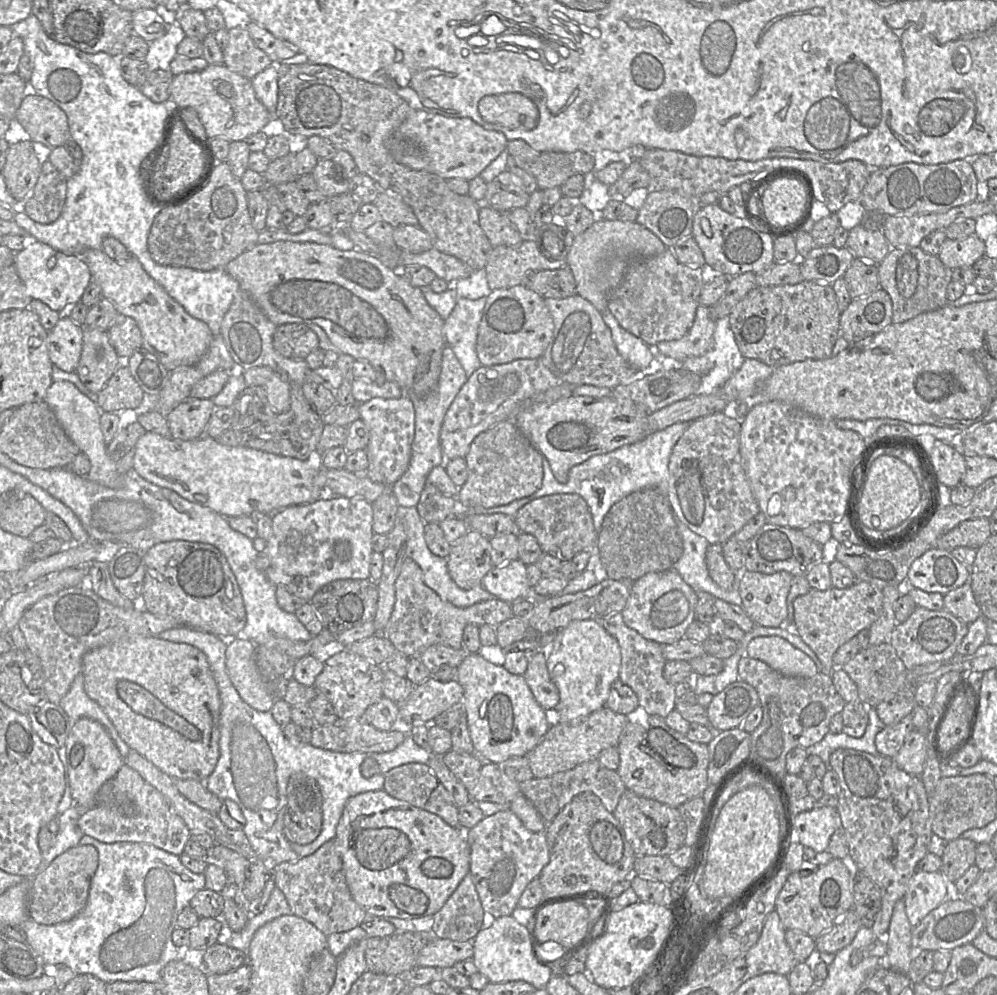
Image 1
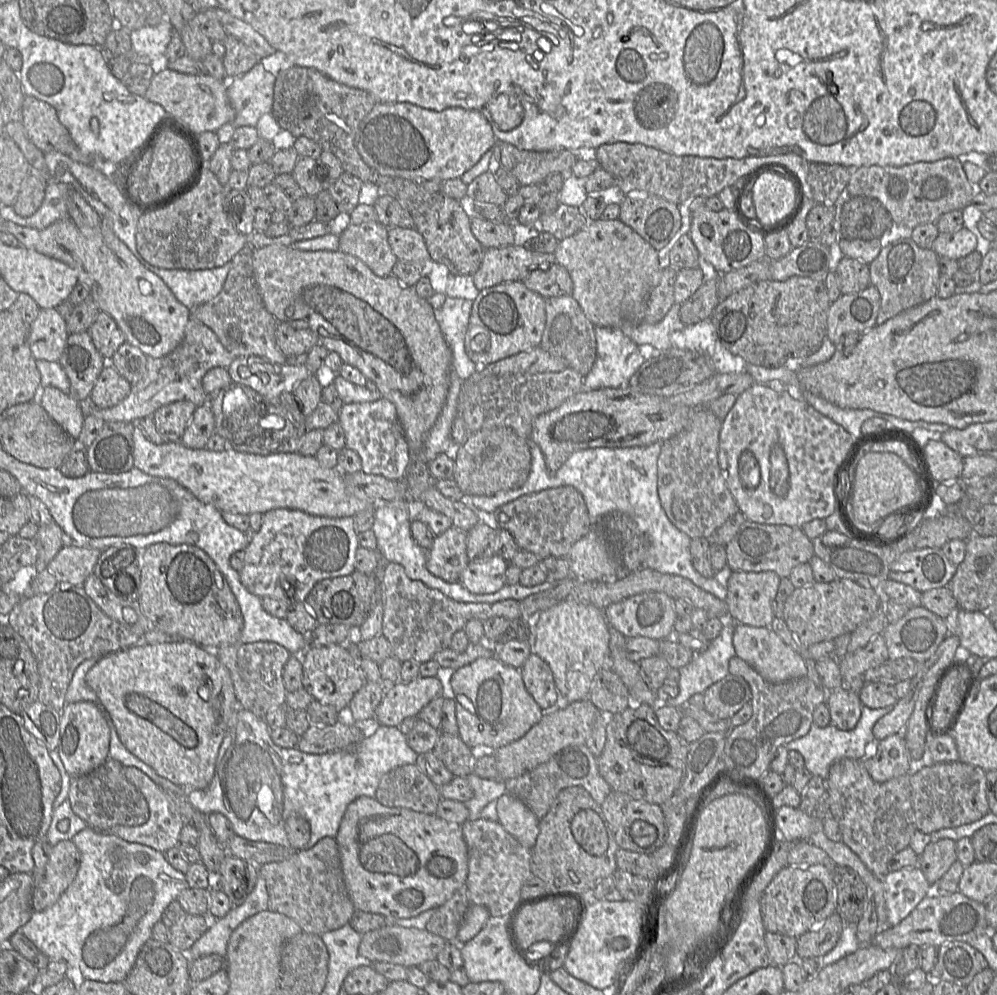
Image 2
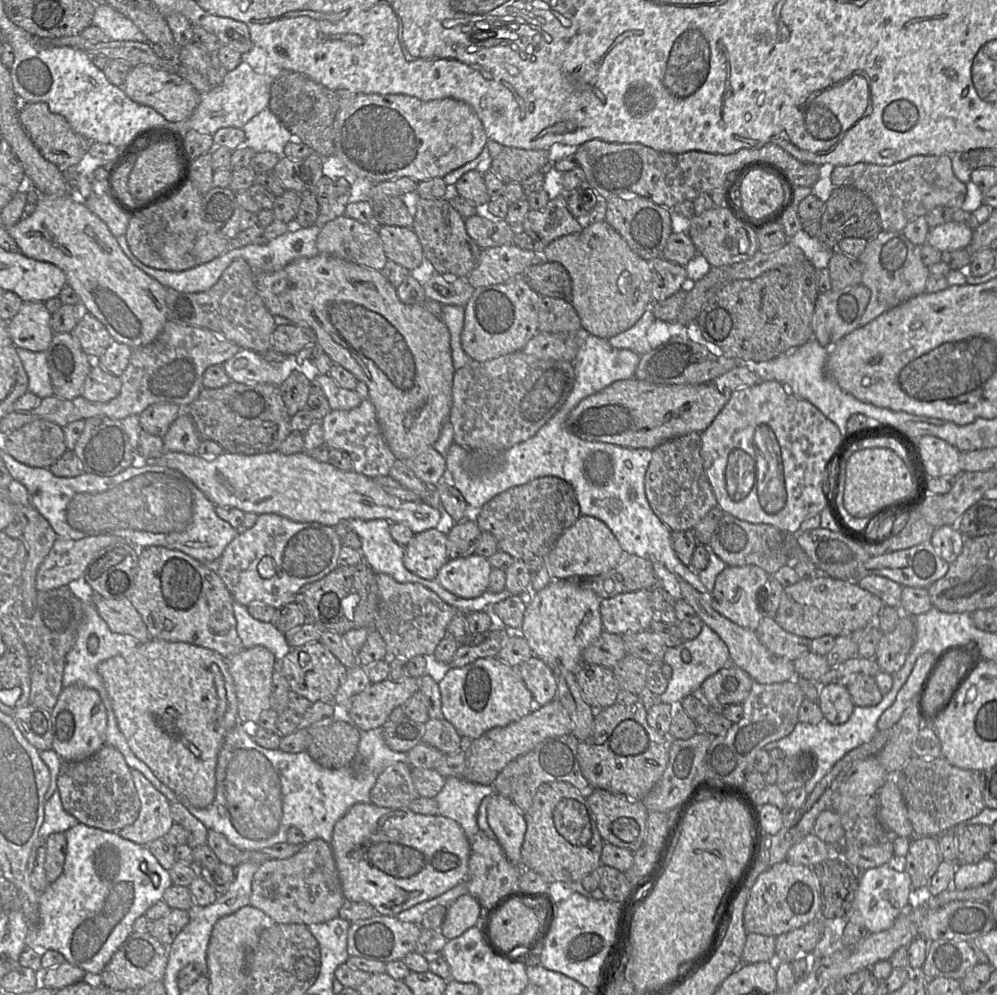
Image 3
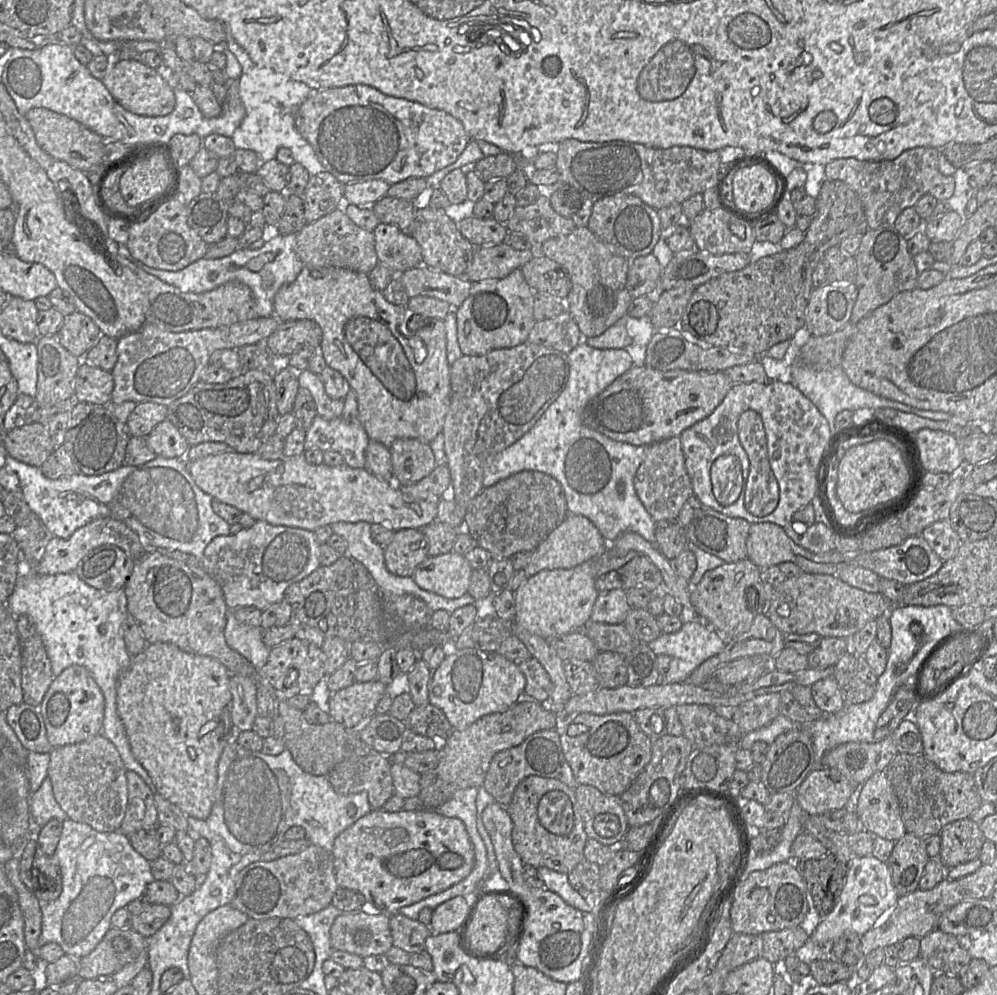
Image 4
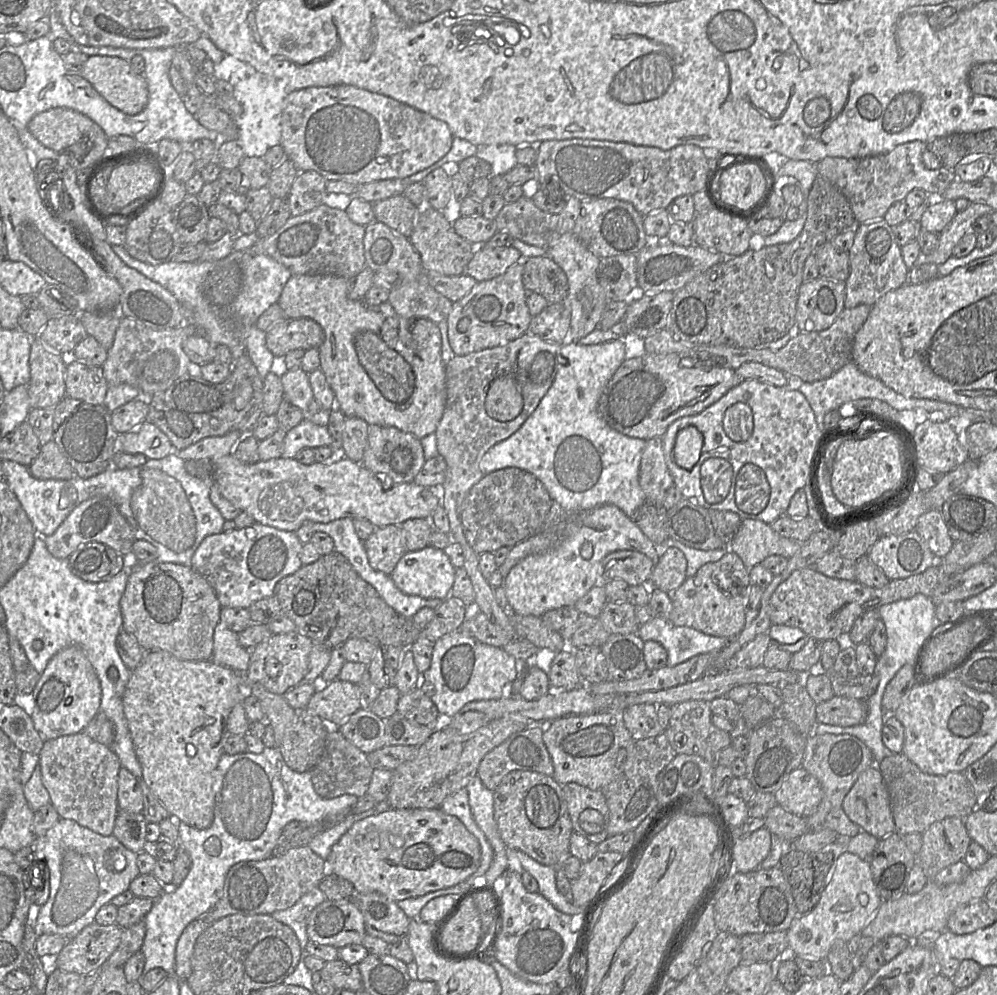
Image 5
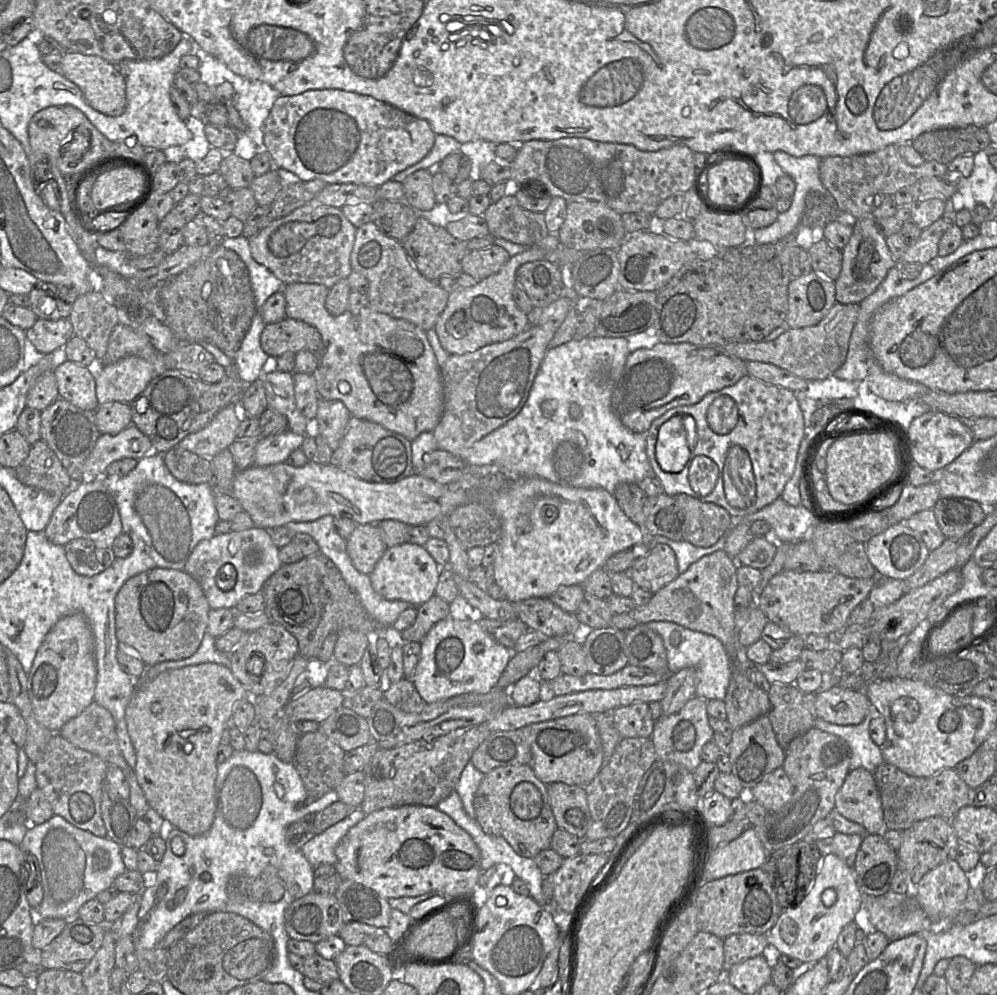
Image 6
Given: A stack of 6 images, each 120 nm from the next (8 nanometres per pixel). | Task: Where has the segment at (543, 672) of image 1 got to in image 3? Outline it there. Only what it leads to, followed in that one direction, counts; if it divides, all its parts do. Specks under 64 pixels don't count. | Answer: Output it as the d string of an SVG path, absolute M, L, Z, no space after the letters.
M531 656L518 667L518 670L534 698L535 706L543 706L556 699L556 678L551 668L540 658Z

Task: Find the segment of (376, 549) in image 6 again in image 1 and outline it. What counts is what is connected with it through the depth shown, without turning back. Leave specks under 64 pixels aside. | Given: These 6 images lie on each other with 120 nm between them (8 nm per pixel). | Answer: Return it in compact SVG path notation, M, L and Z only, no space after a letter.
M469 530L451 543L446 562L450 577L461 589L481 586L483 577L494 568L489 538Z

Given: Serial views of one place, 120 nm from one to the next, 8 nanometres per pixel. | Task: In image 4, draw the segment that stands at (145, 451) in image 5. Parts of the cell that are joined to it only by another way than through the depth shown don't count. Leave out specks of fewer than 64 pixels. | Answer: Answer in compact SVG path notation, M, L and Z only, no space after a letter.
M168 420L160 422L145 437L148 447L164 458L185 458L190 447L177 428Z

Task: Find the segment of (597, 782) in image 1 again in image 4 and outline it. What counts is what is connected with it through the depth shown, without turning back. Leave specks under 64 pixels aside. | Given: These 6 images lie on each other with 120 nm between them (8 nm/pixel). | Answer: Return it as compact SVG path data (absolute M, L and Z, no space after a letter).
M557 730L538 731L526 738L521 744L497 753L491 760L483 787L494 798L495 802L507 807L517 786L528 776L554 778L571 789L580 785L575 780L565 759L560 742L560 733Z

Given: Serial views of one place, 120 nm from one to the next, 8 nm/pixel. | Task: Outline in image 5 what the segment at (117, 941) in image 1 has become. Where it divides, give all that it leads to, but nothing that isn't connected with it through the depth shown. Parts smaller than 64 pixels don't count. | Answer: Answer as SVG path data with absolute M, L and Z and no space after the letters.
M60 818L44 836L36 837L30 847L49 871L49 898L35 912L38 935L57 934L67 940L75 937L94 922L103 905L128 891L130 883L140 875L136 853L113 835L100 835L74 820Z

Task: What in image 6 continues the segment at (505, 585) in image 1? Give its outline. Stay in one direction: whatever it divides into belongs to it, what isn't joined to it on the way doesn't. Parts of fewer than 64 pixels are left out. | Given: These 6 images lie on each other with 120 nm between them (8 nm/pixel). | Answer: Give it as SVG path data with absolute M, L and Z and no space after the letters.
M404 543L387 547L369 577L372 588L382 597L417 607L435 595L441 568L423 546Z

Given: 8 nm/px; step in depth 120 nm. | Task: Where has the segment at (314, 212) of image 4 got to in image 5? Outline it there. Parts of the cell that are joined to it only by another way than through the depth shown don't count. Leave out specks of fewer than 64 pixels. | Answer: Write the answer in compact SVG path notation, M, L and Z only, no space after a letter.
M316 171L299 172L287 196L291 215L301 215L327 204L327 181Z

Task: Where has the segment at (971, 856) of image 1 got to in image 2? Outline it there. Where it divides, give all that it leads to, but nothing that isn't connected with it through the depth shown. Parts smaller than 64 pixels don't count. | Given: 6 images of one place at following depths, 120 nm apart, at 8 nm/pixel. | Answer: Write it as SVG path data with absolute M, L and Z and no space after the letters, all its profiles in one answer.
M941 839L932 841L924 848L922 854L918 856L917 868L931 885L935 885L955 861L957 861L955 841Z

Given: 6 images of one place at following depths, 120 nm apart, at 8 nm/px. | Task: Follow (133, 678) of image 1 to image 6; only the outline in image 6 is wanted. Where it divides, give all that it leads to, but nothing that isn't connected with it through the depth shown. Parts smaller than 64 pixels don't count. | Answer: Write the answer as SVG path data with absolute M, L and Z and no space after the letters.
M212 662L167 670L159 674L146 685L136 687L125 712L128 734L136 753L136 764L133 770L135 772L137 782L141 787L150 808L155 810L174 828L177 828L190 836L202 836L212 827L216 811L215 781L218 767L218 763L216 761L216 751L221 743L221 737L224 729L228 728L230 725L233 709L239 702L249 698L251 698L250 694L233 676L228 666Z

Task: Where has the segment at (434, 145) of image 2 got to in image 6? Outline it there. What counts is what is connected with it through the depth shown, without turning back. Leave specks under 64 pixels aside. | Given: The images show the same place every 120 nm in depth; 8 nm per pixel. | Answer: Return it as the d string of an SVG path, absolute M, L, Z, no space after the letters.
M314 89L307 90L296 95L280 96L275 100L270 113L264 122L263 133L265 148L272 156L276 165L280 168L293 172L303 182L319 179L323 180L327 184L353 183L376 187L392 180L397 173L421 161L432 149L436 136L430 124L424 119L410 115L371 96L341 89Z

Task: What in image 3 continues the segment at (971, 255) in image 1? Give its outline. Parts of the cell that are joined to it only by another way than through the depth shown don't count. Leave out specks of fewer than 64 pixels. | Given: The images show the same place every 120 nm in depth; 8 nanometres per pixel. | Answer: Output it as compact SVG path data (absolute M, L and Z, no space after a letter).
M952 220L930 228L927 243L941 252L963 249L971 242L972 236L973 230Z

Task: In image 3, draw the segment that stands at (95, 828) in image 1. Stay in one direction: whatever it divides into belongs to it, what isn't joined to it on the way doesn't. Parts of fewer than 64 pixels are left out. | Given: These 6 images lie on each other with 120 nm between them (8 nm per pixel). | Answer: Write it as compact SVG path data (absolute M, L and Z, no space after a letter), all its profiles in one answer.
M130 769L130 773L140 799L141 808L136 821L119 830L118 834L134 843L147 845L164 837L174 824L170 802L141 772Z

